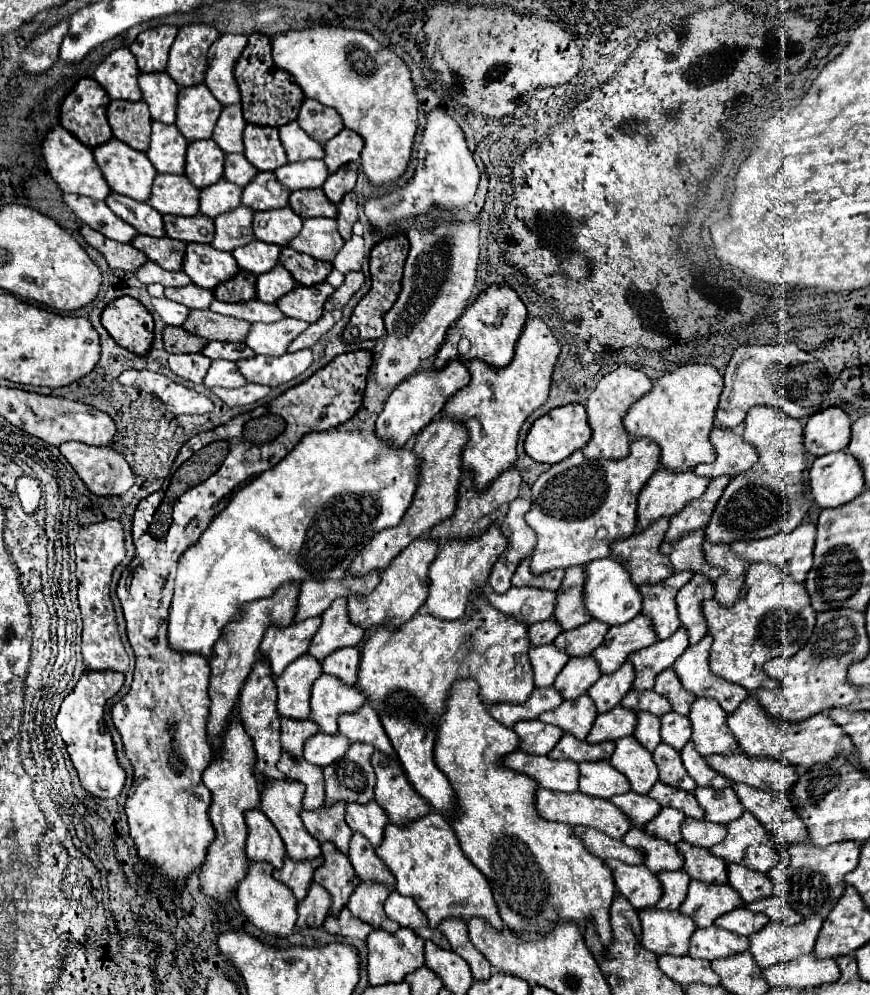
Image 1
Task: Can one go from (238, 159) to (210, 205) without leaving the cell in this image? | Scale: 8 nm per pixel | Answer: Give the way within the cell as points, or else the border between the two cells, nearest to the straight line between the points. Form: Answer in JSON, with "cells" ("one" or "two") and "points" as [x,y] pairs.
{"cells":"two","points":[[224,177],[227,180],[229,180],[229,182],[232,182],[233,184],[236,184],[237,186],[240,186],[244,189]]}

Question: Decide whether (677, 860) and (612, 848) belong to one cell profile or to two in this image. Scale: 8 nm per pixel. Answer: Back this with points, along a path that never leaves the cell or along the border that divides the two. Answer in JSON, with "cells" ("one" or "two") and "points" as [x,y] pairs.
{"cells":"two","points":[[623,839],[623,842],[627,844],[627,846],[635,848],[636,851],[640,852],[640,855],[643,855],[644,865]]}

